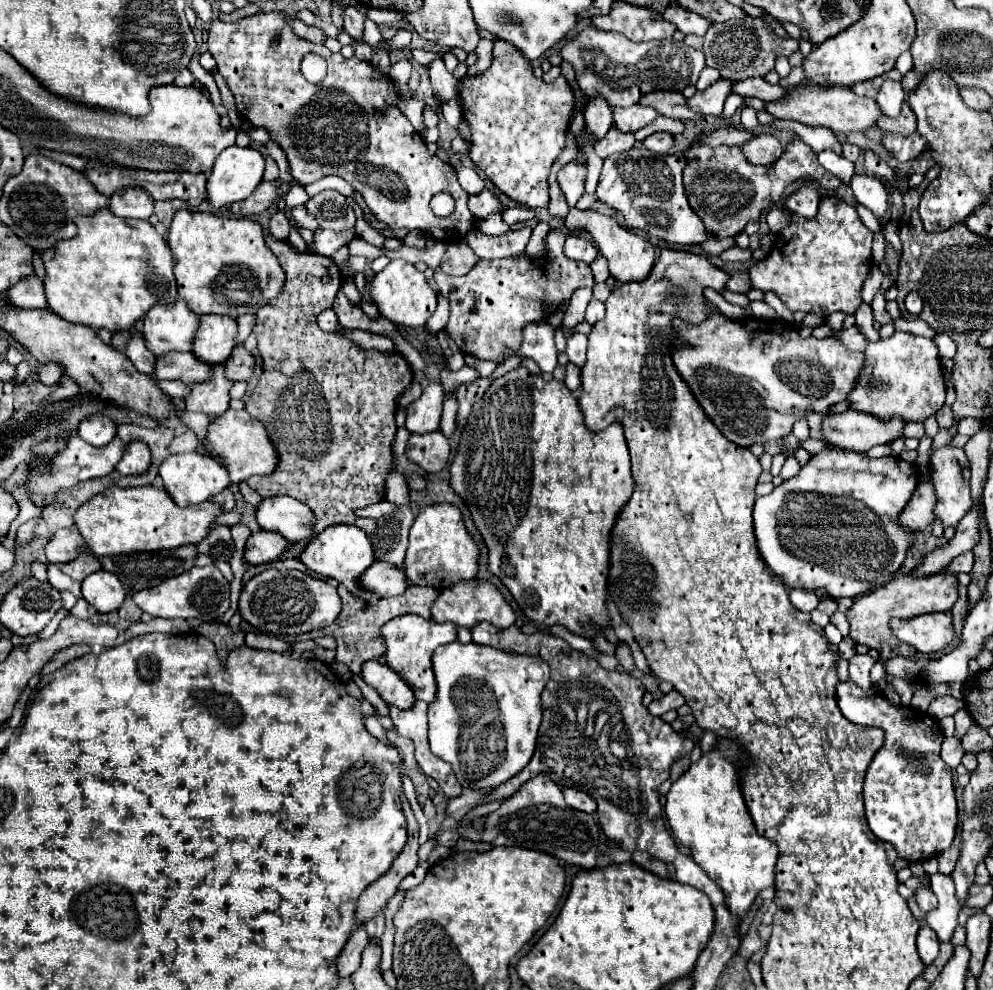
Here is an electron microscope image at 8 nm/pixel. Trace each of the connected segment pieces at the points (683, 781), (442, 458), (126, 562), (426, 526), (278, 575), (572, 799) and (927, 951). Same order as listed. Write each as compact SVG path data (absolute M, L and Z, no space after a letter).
M718 741L708 755L702 755L698 763L690 765L690 769L672 783L664 811L674 837L690 849L692 859L720 885L728 911L742 919L758 893L774 887L778 847L754 827L740 791L738 759L746 759L738 743Z
M434 431L428 435L410 435L406 445L406 457L418 463L428 473L438 473L446 467L450 455L448 439L442 431Z
M190 543L176 549L164 549L164 551L144 551L144 553L132 553L132 555L116 555L116 557L98 557L102 567L110 573L116 573L120 581L132 591L140 591L146 587L156 587L164 579L172 575L180 575L194 567L194 561L198 557L198 545Z
M450 503L420 507L410 527L410 545L406 549L404 573L414 585L432 585L436 589L450 587L458 581L474 579L478 573L478 547L468 535L460 511Z
M266 569L242 587L238 609L244 621L264 633L298 635L332 625L340 613L340 597L332 585L302 571Z
M566 787L562 791L564 791L566 803L572 809L578 809L578 811L584 811L584 813L594 813L596 811L596 801L588 793L584 793L580 789L574 789L574 787Z
M922 925L918 931L918 953L924 961L924 965L930 965L936 959L938 945L940 945L940 941L938 941L936 933L928 925Z

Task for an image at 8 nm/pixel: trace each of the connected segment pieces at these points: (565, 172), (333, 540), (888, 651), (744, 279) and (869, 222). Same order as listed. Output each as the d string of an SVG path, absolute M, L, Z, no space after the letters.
M572 161L560 169L558 185L566 195L566 201L570 207L574 207L576 201L584 195L584 181L586 181L586 167L580 167L578 163Z
M332 525L326 527L322 533L318 533L316 537L312 537L312 541L308 543L308 547L302 551L300 561L314 573L322 575L322 577L332 577L338 583L344 583L346 589L356 595L358 599L364 599L366 603L374 597L368 591L362 591L362 587L358 585L360 575L374 563L374 555L372 555L372 545L368 535L358 529L356 525Z
M914 571L900 573L884 587L854 599L854 605L846 611L846 617L850 621L850 637L856 643L876 649L882 659L892 659L898 655L912 657L916 650L898 641L896 635L892 635L890 625L888 625L890 619L892 617L912 619L912 617L924 615L924 613L950 611L952 605L956 603L956 599L958 599L958 583L956 583L956 575L952 575L950 571L940 571L940 573L932 573L932 575L916 575Z
M736 271L730 279L728 279L728 283L726 283L726 287L730 289L730 291L734 291L734 293L746 293L752 285L748 283L748 275L746 273L740 273L740 271Z
M857 204L856 208L864 225L866 225L866 227L868 227L873 233L879 232L880 223L874 217L873 213L868 208L860 204Z

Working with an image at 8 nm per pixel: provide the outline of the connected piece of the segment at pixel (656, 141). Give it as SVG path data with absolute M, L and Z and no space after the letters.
M660 131L660 133L652 133L650 137L644 139L644 147L652 153L658 153L658 155L666 155L672 147L674 147L674 137L666 131Z

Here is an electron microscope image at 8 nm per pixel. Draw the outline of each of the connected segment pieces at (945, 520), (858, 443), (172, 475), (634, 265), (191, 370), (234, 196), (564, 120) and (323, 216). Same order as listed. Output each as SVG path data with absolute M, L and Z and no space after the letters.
M948 445L942 449L932 449L930 457L930 481L936 491L934 515L944 527L956 527L972 507L970 483L956 455L962 455L962 451Z
M848 409L844 413L828 415L822 421L822 441L830 447L866 453L876 445L902 437L902 427L902 419L890 419L884 423L868 413Z
M204 453L170 455L160 465L160 477L164 479L164 489L170 493L172 501L178 507L188 507L188 505L208 501L210 497L214 497L216 493L220 493L222 489L226 489L230 485L230 479L228 479L228 473L224 471L224 467L214 457L208 457Z
M570 209L568 217L564 219L564 223L570 229L586 229L592 239L598 243L598 249L602 251L602 255L608 259L608 269L610 273L616 277L616 281L628 283L628 281L640 281L644 277L648 277L650 269L656 263L656 249L650 241L646 241L642 235L618 225L618 221L614 217L606 217L600 215L596 211L580 211L580 209Z
M174 351L156 357L152 379L154 381L180 379L186 385L192 385L192 383L204 383L204 379L210 379L210 373L212 369L208 367L208 363L200 363L192 353Z
M228 147L224 149L218 157L216 163L212 167L212 173L208 175L206 181L206 193L208 193L208 203L214 211L218 211L220 207L232 205L236 201L246 199L262 181L262 173L264 173L264 155L258 149L252 147Z
M494 41L494 53L492 53L492 65L478 75L466 75L458 81L458 95L462 101L462 117L470 127L470 139L468 139L468 157L474 161L474 165L498 187L504 195L510 199L528 205L532 209L548 207L548 173L556 157L566 145L566 129L574 111L574 95L570 83L560 75L552 83L544 83L542 79L534 77L532 63L522 57L522 53L516 51L506 41Z
M326 189L306 201L306 211L312 213L320 229L346 231L356 225L356 215L344 195L334 189Z

